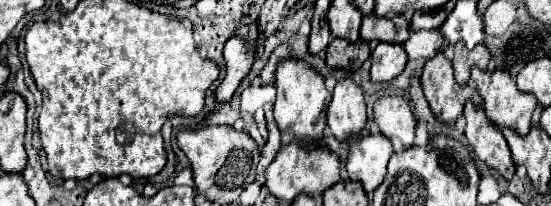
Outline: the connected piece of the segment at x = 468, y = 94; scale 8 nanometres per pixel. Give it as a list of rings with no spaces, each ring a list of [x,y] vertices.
[[[438,52],[432,60],[424,64],[422,88],[436,120],[448,124],[456,122],[458,116],[462,116],[464,104],[468,100],[474,100],[476,104],[480,100],[474,88],[462,88],[456,84],[452,62],[442,52]]]

